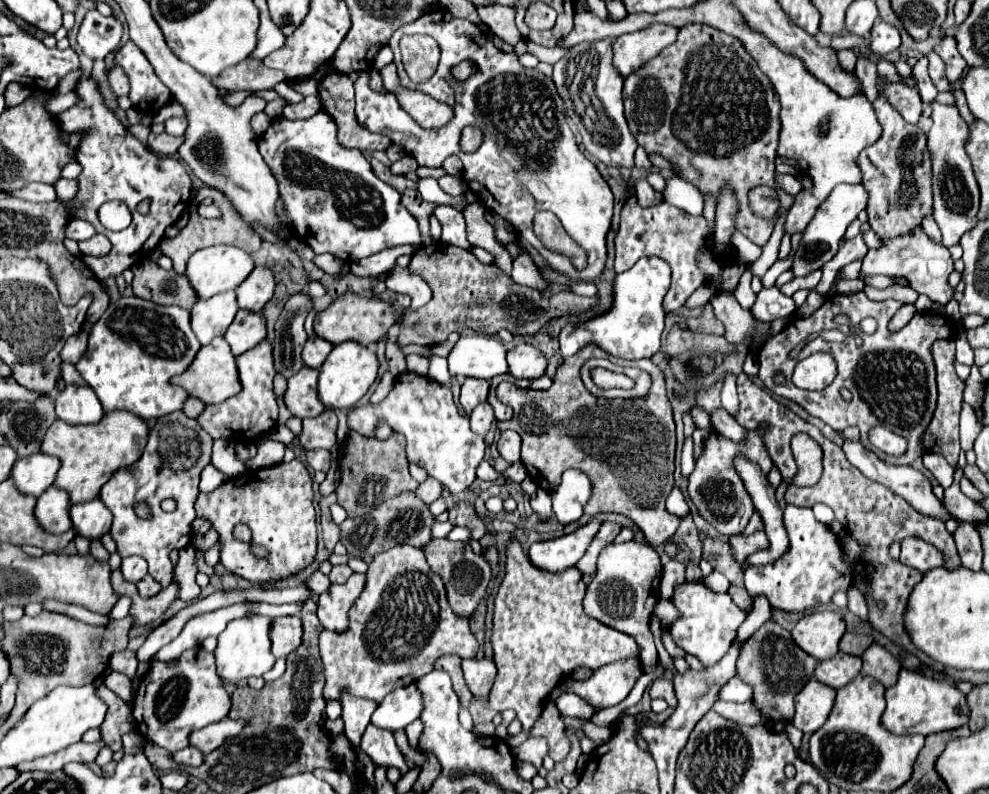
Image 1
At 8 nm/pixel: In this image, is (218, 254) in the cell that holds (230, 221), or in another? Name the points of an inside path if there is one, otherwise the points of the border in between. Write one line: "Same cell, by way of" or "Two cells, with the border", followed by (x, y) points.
Two cells, with the border (185, 274), (190, 257), (196, 251), (204, 249), (204, 247), (219, 244), (235, 245), (240, 247), (240, 249), (244, 249), (246, 253), (251, 254)

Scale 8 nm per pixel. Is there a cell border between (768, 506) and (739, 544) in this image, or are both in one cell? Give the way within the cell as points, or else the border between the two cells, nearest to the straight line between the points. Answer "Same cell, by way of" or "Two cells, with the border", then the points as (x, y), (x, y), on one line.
Two cells, with the border (746, 562), (746, 559), (752, 553), (768, 547), (769, 541), (763, 530)

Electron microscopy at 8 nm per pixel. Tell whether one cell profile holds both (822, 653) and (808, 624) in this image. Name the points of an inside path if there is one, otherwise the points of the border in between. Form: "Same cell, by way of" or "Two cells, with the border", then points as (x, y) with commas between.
Same cell, by way of (815, 639)

